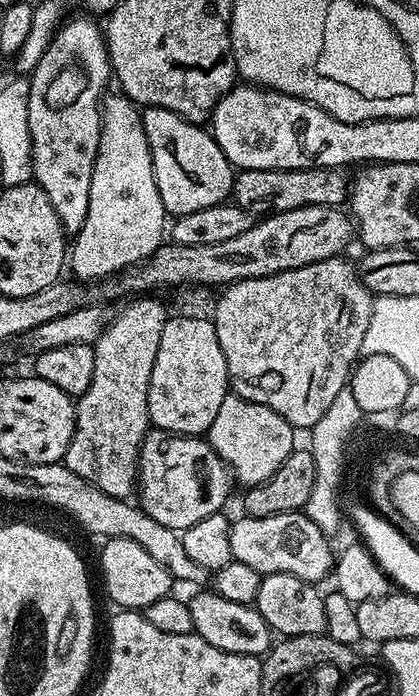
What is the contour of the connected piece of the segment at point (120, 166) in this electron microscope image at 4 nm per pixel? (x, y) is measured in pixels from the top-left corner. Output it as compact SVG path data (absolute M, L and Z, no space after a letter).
M123 94L105 95L100 109L100 137L98 138L98 154L94 158L94 174L90 178L90 206L86 210L86 222L82 222L82 230L74 234L73 242L70 244L70 272L76 275L75 279L80 282L102 282L107 276L114 276L118 272L124 271L140 263L141 260L148 259L160 249L160 245L166 240L166 213L162 206L162 194L158 194L158 186L154 182L154 162L150 158L150 146L146 142L146 130L142 112L137 105L133 104L127 96Z

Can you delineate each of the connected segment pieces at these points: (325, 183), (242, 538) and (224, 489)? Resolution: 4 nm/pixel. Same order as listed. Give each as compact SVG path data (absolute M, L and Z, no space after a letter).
M245 168L235 173L232 181L231 199L253 214L271 214L298 210L302 206L340 206L350 196L350 176L339 168L307 168L306 170L286 170L267 172Z
M303 511L274 514L266 518L241 515L241 520L233 519L230 530L230 550L232 559L246 562L261 574L281 572L294 574L309 582L321 582L329 579L334 568L334 548L332 540L324 534L314 522L310 521Z
M149 430L144 436L140 447L140 462L138 465L138 503L140 509L154 522L162 522L162 526L183 530L194 526L194 522L202 522L202 518L210 518L221 511L228 500L228 487L233 487L234 481L227 466L207 442L199 436L176 436L172 432Z

